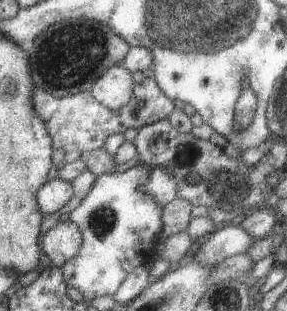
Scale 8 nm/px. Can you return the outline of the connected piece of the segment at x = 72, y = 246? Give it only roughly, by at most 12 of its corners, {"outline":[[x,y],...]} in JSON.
{"outline":[[71,220],[59,222],[43,236],[55,268],[81,252],[85,236]]}

